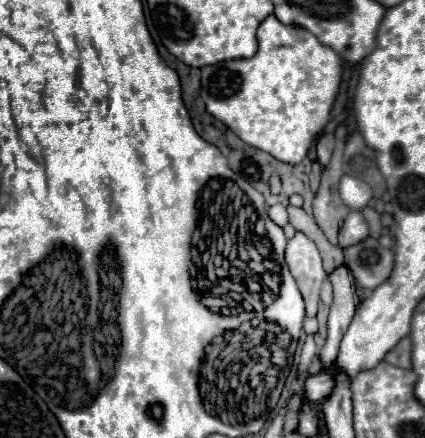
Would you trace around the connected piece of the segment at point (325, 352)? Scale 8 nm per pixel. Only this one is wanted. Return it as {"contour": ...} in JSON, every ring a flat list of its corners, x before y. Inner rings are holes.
{"contour":[[345,265,335,267,329,273,329,281,333,285,333,305,331,305,331,313,329,313,329,335,327,341,321,349,321,363,323,367,331,365,337,351,339,351,339,341,343,337,343,333,347,331,353,313,361,301,361,297,357,295,357,285,353,281,353,275,349,273,349,269]]}

